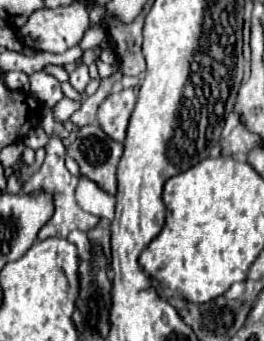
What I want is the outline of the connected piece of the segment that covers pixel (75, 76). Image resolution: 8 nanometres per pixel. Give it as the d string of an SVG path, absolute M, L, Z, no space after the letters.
M79 65L75 71L71 71L69 73L69 83L73 85L73 89L75 91L79 91L79 93L83 93L85 91L85 87L87 87L87 83L89 83L89 73L87 73L87 67L85 65Z

